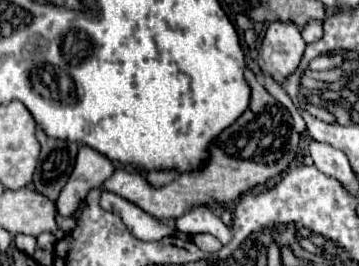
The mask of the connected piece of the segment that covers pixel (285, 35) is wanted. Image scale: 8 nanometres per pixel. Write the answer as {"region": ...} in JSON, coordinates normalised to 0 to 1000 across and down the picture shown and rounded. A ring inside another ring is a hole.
{"region":[[[755,83],[721,180],[721,248],[772,308],[788,308],[833,248],[844,195],[850,158],[822,90]]]}

